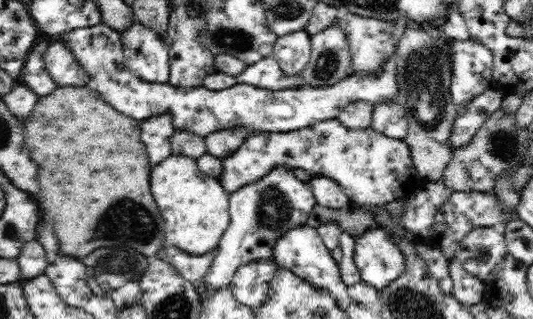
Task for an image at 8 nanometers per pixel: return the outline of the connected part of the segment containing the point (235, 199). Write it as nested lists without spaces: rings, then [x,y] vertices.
[[[284,167],[272,170],[266,177],[253,185],[246,185],[230,193],[230,225],[224,232],[216,248],[214,260],[204,277],[206,291],[215,291],[229,287],[232,276],[242,264],[248,261],[272,258],[274,242],[288,230],[307,225],[310,210],[317,205],[314,194],[296,179],[292,169]]]

